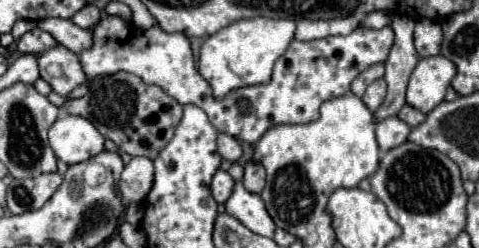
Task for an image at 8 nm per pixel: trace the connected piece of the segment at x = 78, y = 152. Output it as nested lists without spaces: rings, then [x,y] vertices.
[[[64,115],[50,127],[50,147],[60,161],[66,165],[76,165],[102,153],[104,137],[88,119]]]

